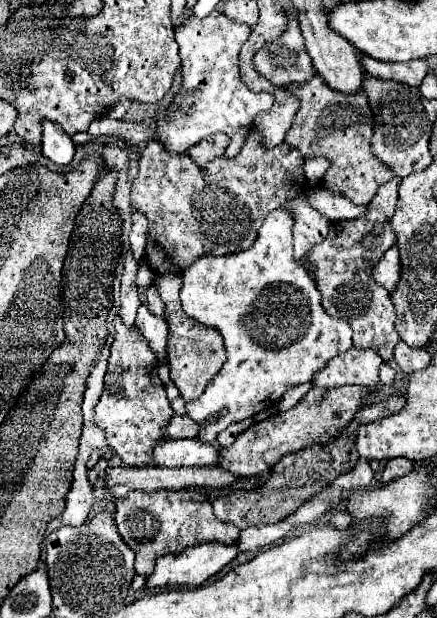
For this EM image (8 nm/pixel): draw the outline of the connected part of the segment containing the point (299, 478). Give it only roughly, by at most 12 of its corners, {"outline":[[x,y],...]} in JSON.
{"outline":[[391,395],[363,407],[327,445],[285,455],[259,489],[213,499],[239,529],[293,515],[359,461],[359,423],[405,407]]}

